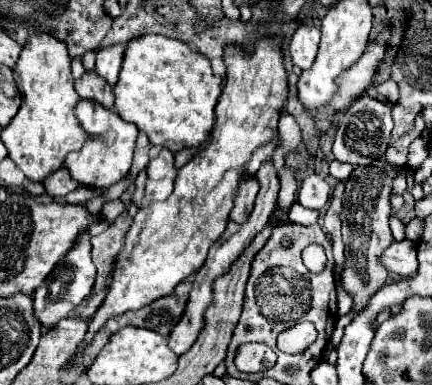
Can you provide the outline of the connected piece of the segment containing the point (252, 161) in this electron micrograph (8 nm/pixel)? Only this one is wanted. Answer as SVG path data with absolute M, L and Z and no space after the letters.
M280 39L258 41L248 57L234 47L226 47L224 63L228 67L228 83L215 107L216 119L214 131L212 131L212 141L200 153L196 153L184 167L180 167L170 199L166 199L162 203L150 203L148 207L140 209L138 215L134 217L134 223L126 235L124 249L120 251L120 255L114 263L108 295L88 323L88 333L84 337L84 345L92 343L94 335L98 333L98 329L104 327L104 323L108 319L120 317L126 311L138 311L140 307L146 307L148 303L154 303L160 297L172 295L178 283L186 281L202 267L202 263L208 257L210 247L214 245L214 241L220 239L220 235L226 229L234 191L238 187L238 179L242 175L254 175L258 171L258 167L268 157L272 157L272 153L276 149L278 117L280 117L280 109L284 107L286 95L288 95L288 81L286 81L282 51L280 51Z

